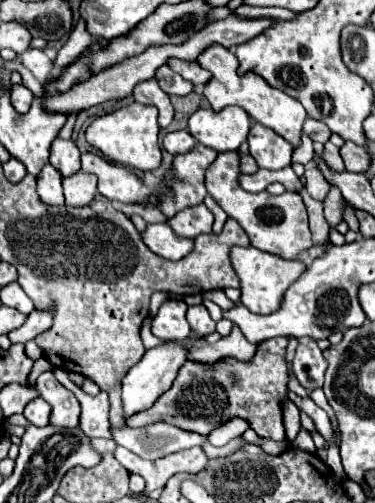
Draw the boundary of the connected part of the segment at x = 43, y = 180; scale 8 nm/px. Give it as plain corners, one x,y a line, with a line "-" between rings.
46,164
38,174
38,194
40,194
40,200
48,204
54,204
54,206
64,204
62,174
52,164

